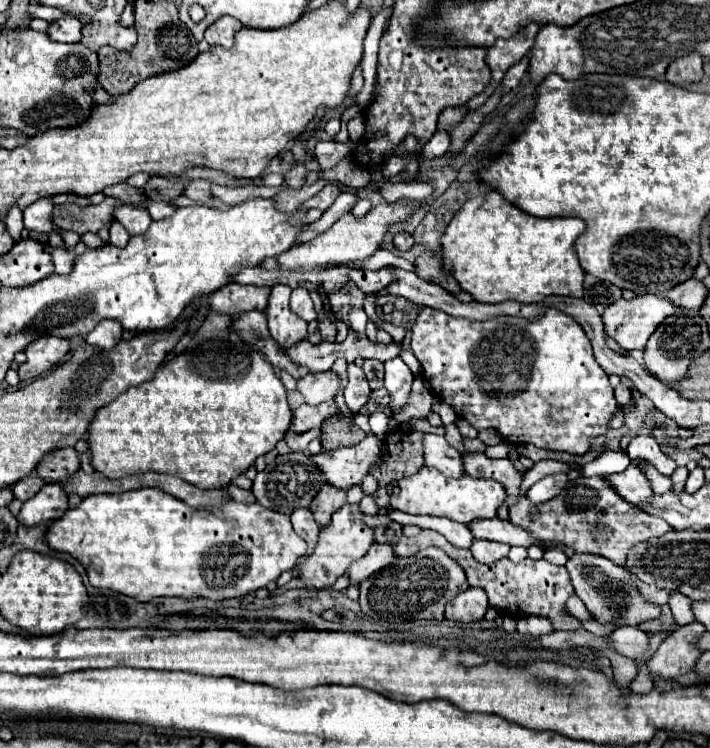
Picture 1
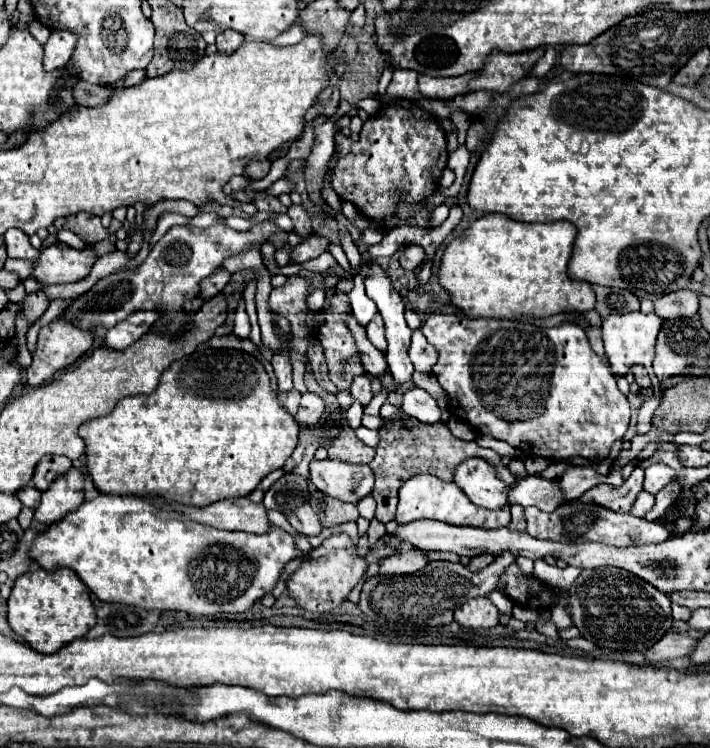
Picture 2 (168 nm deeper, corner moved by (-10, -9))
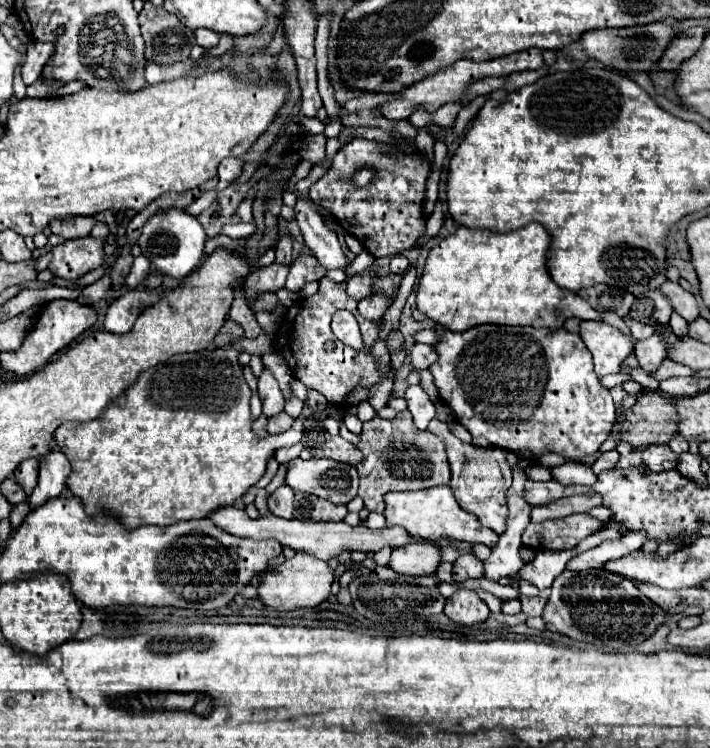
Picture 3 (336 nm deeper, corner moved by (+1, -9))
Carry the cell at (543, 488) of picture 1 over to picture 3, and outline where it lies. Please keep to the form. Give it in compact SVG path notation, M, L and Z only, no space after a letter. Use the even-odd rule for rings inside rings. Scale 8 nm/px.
M567 461L561 467L551 469L551 477L561 485L587 485L591 487L597 481L597 475L589 465Z

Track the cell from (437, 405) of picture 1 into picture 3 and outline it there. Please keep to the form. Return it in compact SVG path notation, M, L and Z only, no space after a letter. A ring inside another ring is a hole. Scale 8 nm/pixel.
M417 385L417 387L409 387L407 393L405 393L405 399L409 403L409 411L413 415L413 421L415 425L425 431L429 421L435 417L435 405L431 403L431 399L427 397L427 393Z

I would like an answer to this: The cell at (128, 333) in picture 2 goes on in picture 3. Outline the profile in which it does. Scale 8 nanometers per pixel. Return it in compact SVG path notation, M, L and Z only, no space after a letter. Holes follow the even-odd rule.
M127 291L115 299L105 315L105 331L123 335L127 333L135 319L155 301L159 301L159 291Z

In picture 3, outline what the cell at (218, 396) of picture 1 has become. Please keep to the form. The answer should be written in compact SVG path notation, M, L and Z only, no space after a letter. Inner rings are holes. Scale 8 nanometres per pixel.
M243 339L239 345L227 345L227 347L211 347L211 349L205 349L205 351L197 351L197 353L183 353L183 355L173 355L171 359L167 359L165 363L157 365L157 367L151 367L147 369L145 373L141 373L137 377L137 381L133 385L127 387L125 393L121 393L119 397L115 397L107 409L93 421L89 423L63 423L57 427L55 431L55 441L59 445L59 449L65 453L65 457L69 459L71 463L71 475L67 477L67 487L69 491L81 499L85 511L89 517L95 517L99 513L109 513L109 515L115 515L117 519L121 519L121 523L125 523L127 529L135 529L135 527L141 527L141 525L173 525L177 521L191 521L191 519L201 519L201 517L209 517L209 513L221 509L221 507L227 507L227 505L233 505L235 499L243 497L247 493L249 487L253 487L265 473L265 467L267 467L267 459L279 449L279 447L285 447L285 445L293 445L293 443L299 443L301 441L301 435L303 435L303 423L305 419L299 417L295 421L295 425L281 433L281 435L267 435L265 439L259 439L253 431L251 431L251 413L249 413L249 399L251 399L251 389L247 387L245 379L243 379L243 367L239 365L237 357L241 351L247 351L247 353L255 353L255 349L259 351L259 343L257 347L253 347L253 343L249 339Z

